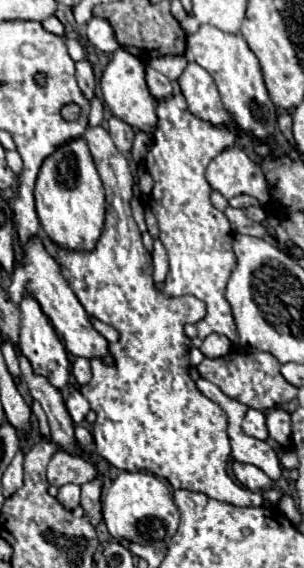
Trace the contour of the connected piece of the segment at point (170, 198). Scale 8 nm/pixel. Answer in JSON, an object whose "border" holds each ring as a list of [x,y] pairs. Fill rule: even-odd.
{"border":[[[175,86],[171,100],[161,100],[157,106],[157,126],[153,132],[153,148],[145,158],[145,166],[155,180],[151,192],[151,210],[159,222],[159,240],[163,242],[169,256],[169,274],[165,278],[165,296],[193,294],[205,302],[207,314],[199,320],[197,336],[203,340],[211,332],[227,336],[231,342],[237,340],[235,320],[225,298],[227,280],[237,266],[233,254],[233,234],[229,220],[217,208],[213,208],[209,194],[211,186],[205,180],[207,164],[231,148],[235,142],[235,132],[221,126],[211,126],[209,122],[193,116],[185,104],[185,98]]]}

